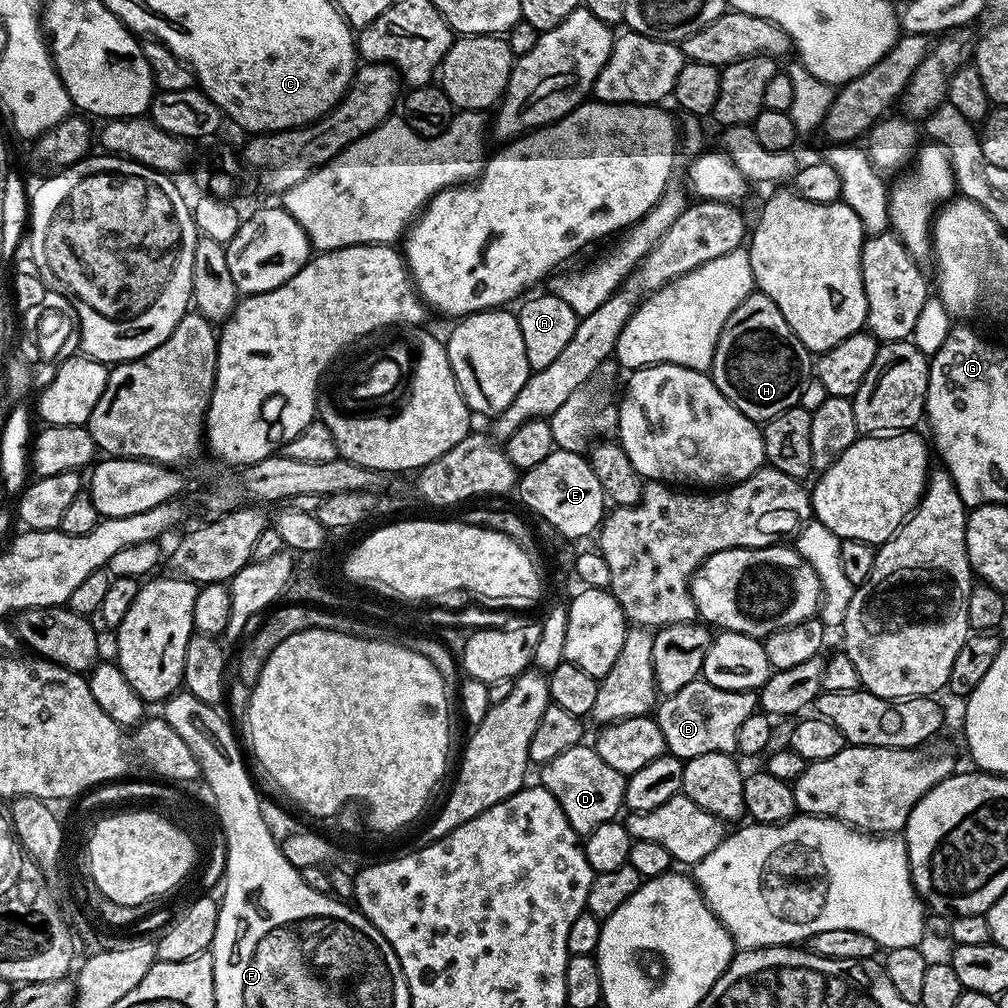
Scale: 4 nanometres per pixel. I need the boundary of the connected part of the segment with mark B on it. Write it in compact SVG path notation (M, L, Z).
M704 679L690 682L678 693L659 701L656 719L667 751L687 762L701 754L736 752L738 728L758 708L758 694L750 691L728 691L710 686Z

